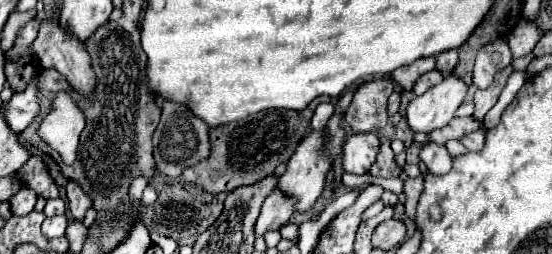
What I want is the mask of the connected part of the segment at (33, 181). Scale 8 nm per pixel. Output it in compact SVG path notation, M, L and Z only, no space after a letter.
M31 156L29 162L17 172L29 188L33 188L43 198L59 198L59 190L55 180L51 178L49 170L43 164L41 156Z

